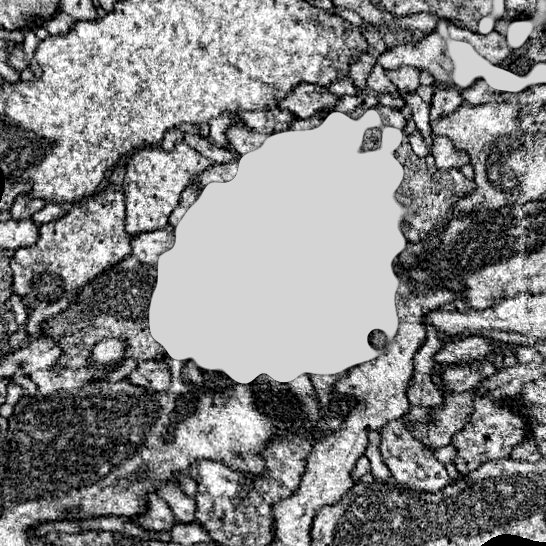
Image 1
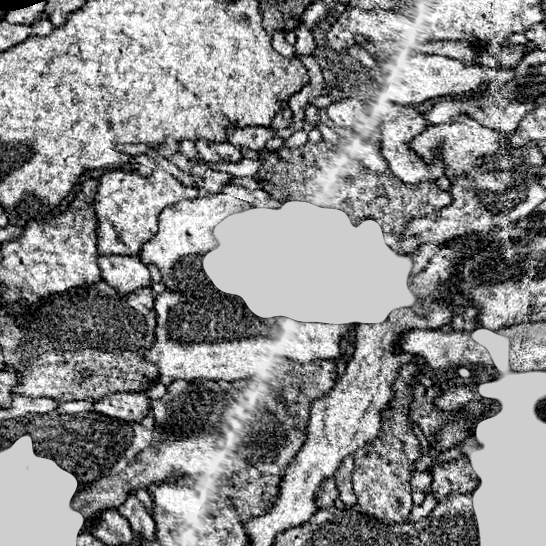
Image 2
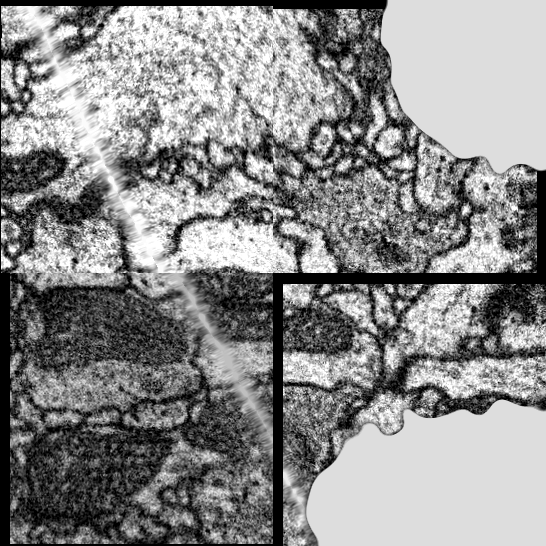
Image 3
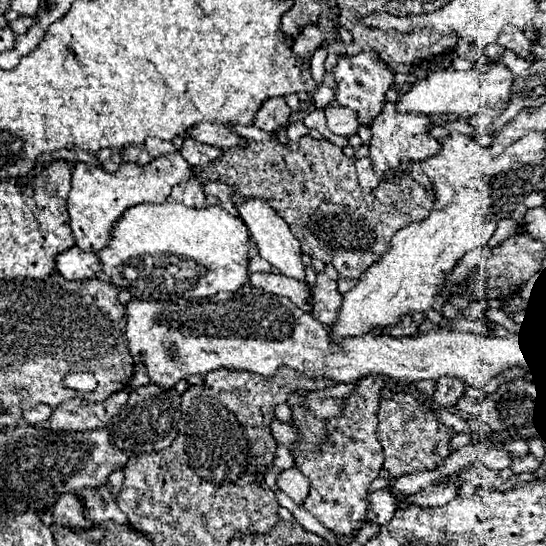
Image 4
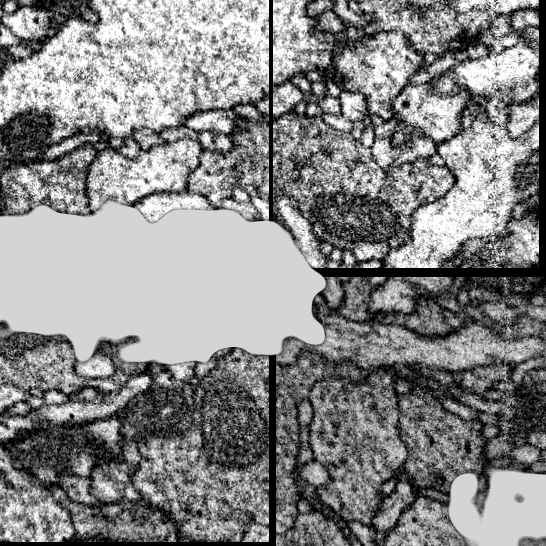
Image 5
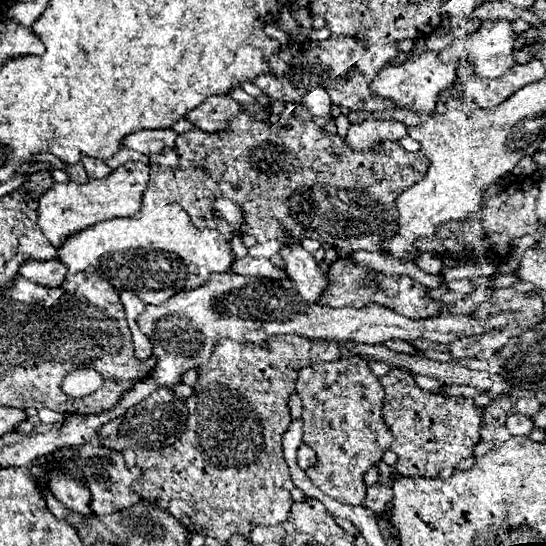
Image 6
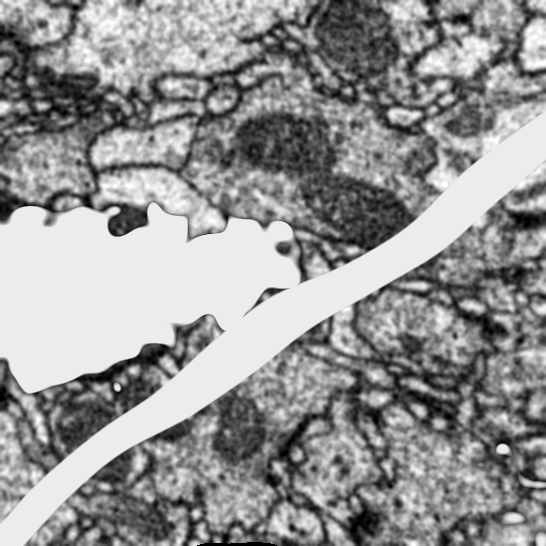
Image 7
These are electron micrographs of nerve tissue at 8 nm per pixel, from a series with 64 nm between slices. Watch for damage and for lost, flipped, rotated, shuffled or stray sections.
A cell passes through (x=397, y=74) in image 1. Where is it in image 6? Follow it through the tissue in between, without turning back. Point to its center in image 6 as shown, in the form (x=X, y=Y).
(x=319, y=103)

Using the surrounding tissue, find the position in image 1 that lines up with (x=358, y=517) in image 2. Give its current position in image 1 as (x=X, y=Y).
(x=389, y=488)

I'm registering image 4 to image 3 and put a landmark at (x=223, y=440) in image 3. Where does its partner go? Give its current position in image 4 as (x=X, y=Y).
(x=152, y=436)

